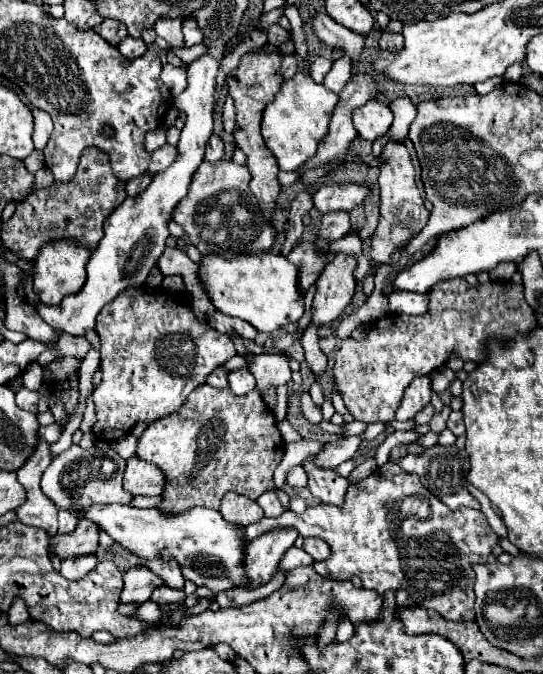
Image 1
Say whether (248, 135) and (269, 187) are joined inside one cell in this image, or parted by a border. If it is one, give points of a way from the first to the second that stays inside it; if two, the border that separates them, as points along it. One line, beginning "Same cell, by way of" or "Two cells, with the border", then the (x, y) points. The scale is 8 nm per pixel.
Same cell, by way of (256, 160)

